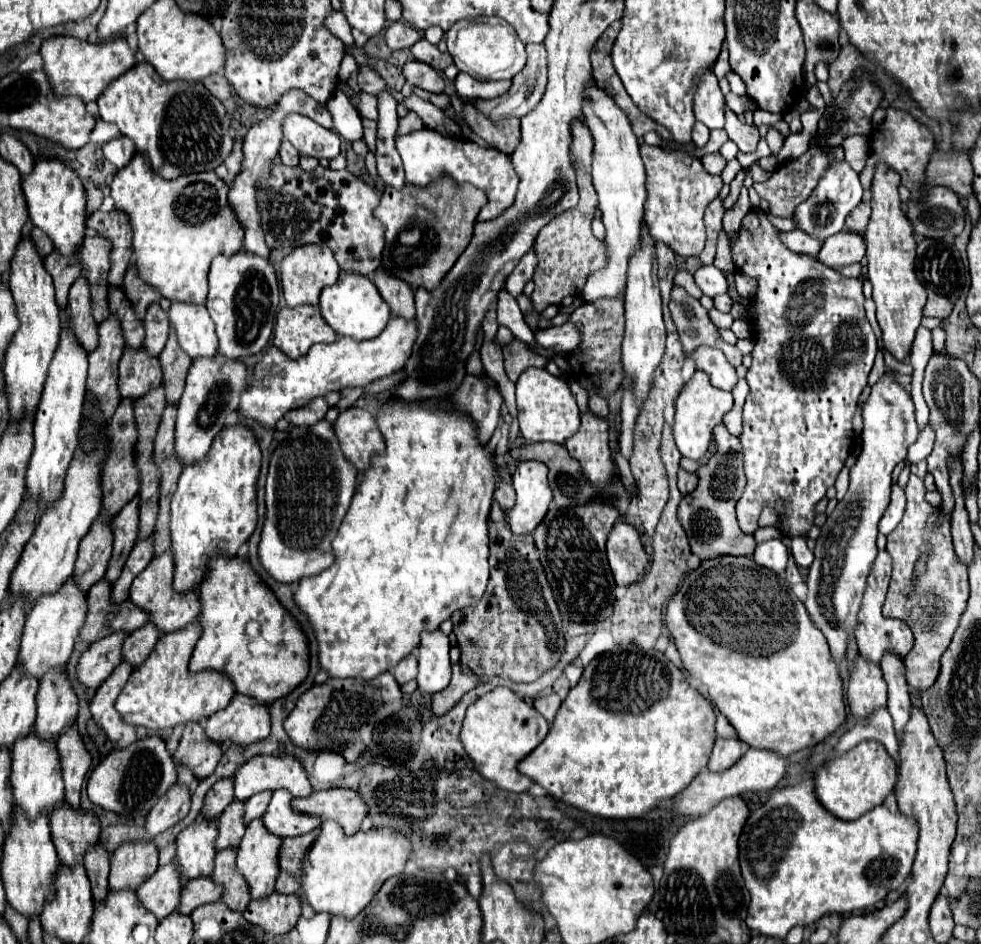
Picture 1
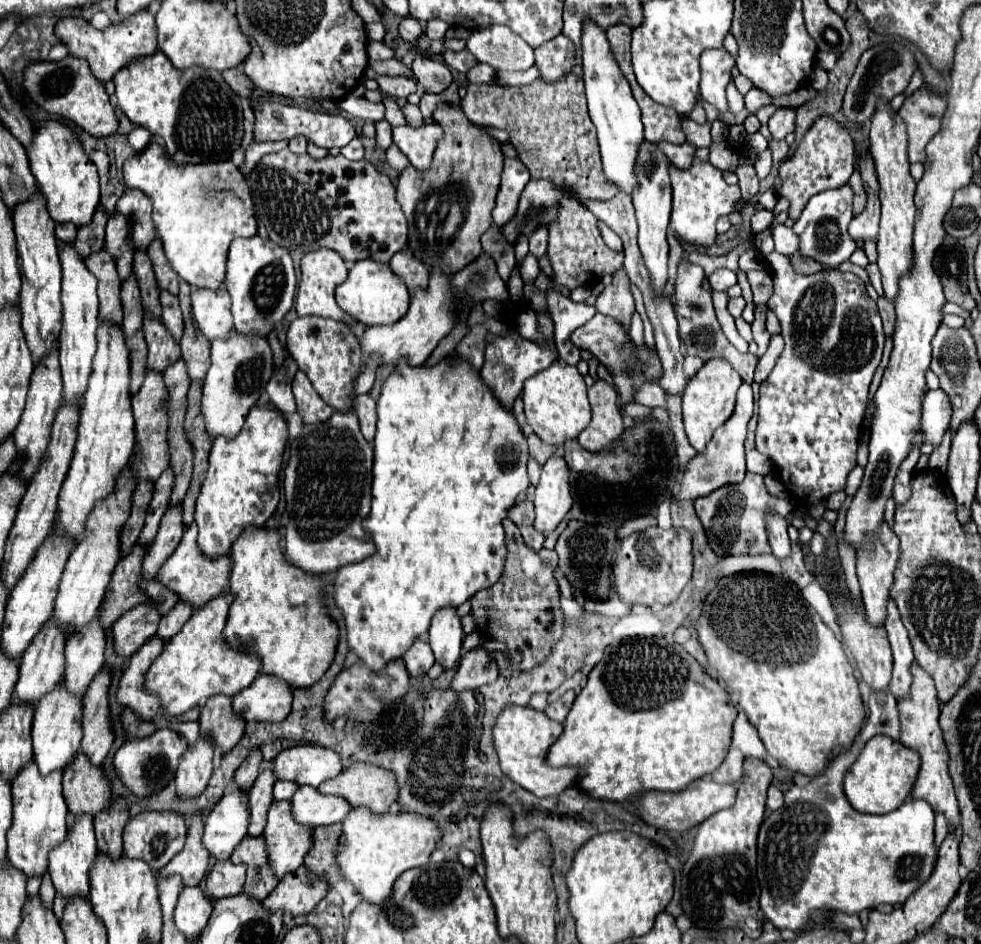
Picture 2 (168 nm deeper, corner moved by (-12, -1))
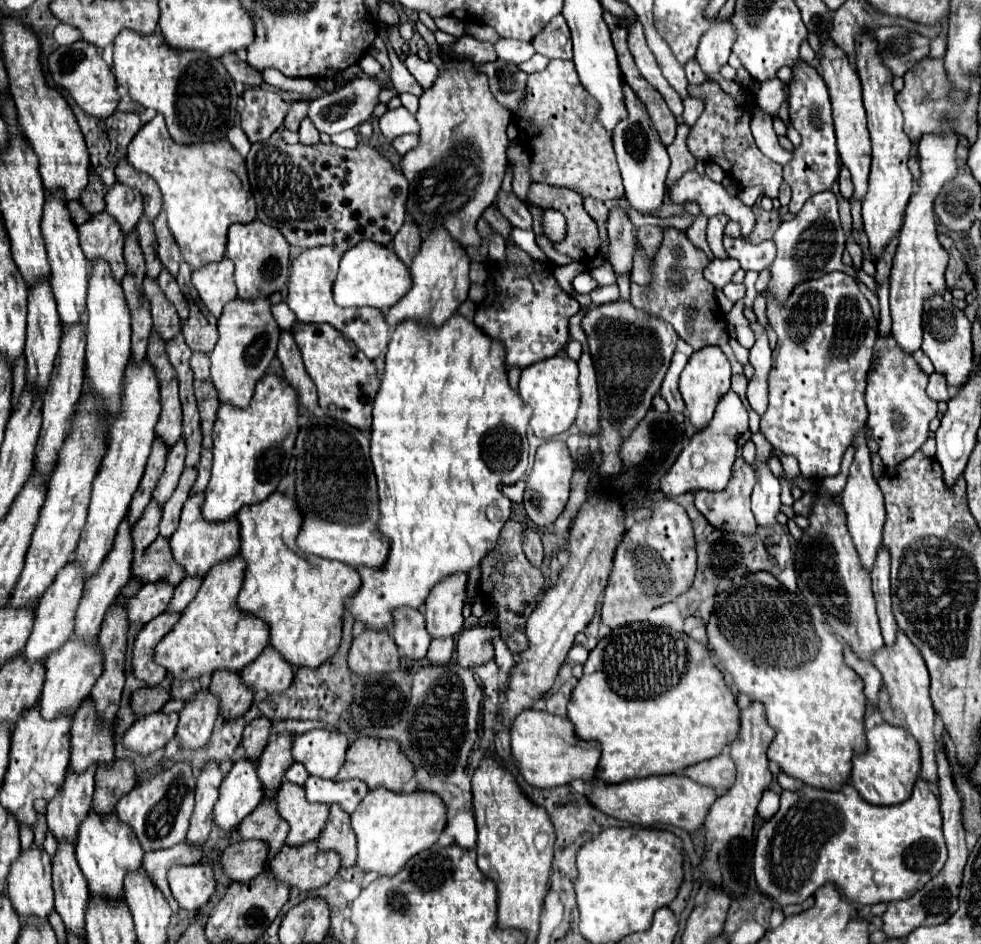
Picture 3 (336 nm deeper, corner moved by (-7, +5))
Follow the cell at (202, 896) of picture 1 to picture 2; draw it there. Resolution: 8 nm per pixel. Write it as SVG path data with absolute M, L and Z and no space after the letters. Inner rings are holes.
M218 860L206 876L206 894L212 898L236 896L242 892L246 878L246 864L232 864L230 860Z

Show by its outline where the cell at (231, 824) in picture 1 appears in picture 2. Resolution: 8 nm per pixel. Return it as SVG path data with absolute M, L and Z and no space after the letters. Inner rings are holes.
M266 768L260 772L260 776L256 778L254 786L250 788L248 792L248 798L250 798L250 810L252 810L252 820L250 820L250 828L248 828L248 836L260 836L264 832L264 826L266 826L266 814L268 814L268 808L274 800L272 796L272 788L274 788L274 782L278 778L274 776L272 768Z

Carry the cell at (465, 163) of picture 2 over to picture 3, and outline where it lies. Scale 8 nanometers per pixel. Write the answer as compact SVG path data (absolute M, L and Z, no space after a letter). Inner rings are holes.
M451 62L445 64L445 70L439 72L435 84L419 98L419 110L415 118L421 126L421 142L401 160L401 172L409 180L407 218L423 228L423 234L431 232L433 228L445 228L453 240L461 242L463 248L479 246L481 238L475 228L477 220L495 202L507 168L505 152L509 140L505 128L511 122L511 114L493 98L487 78L483 74L477 74L471 62Z

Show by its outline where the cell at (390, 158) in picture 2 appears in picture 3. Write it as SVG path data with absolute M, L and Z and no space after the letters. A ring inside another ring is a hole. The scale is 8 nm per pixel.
M399 106L399 108L395 108L395 110L387 110L387 112L379 118L379 128L389 144L391 144L397 136L401 136L401 134L419 132L419 124L417 124L415 116L413 116L405 106Z

